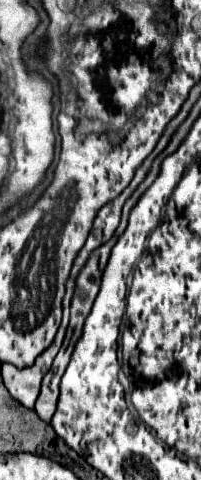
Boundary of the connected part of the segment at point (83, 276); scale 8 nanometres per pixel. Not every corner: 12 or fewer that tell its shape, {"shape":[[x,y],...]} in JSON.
{"shape":[[119,236],[97,248],[77,276],[69,342],[77,342]]}

